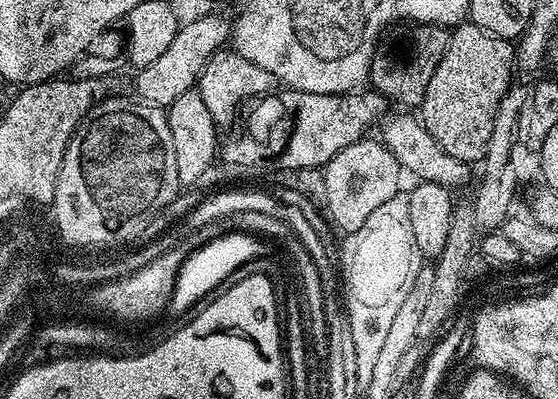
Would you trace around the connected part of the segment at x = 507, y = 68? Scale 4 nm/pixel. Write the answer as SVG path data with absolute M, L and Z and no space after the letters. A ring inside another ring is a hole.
M460 24L450 31L445 56L441 56L441 64L437 64L437 72L433 72L429 88L425 88L425 96L417 107L417 114L425 129L439 141L439 147L456 163L478 163L486 155L489 136L493 132L493 120L503 97L513 85L511 73L516 73L516 70L517 50L508 39L493 36L474 24Z

